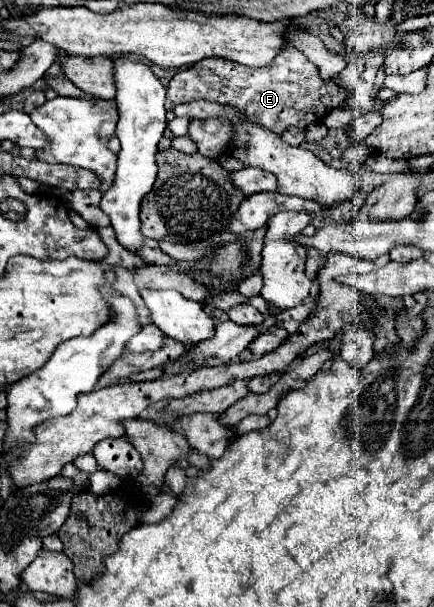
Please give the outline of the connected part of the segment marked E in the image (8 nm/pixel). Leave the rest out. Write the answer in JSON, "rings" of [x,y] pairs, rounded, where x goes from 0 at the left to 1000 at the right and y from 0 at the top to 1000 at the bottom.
{"rings":[[[666,77],[629,100],[624,110],[611,114],[578,114],[518,97],[468,97],[435,114],[412,117],[389,133],[380,180],[394,183],[412,170],[454,163],[541,173],[569,196],[583,196],[647,222],[666,209],[703,213],[717,203],[744,199],[758,183],[790,176],[800,150],[767,130],[744,133],[735,127],[735,114],[689,81]]]}

